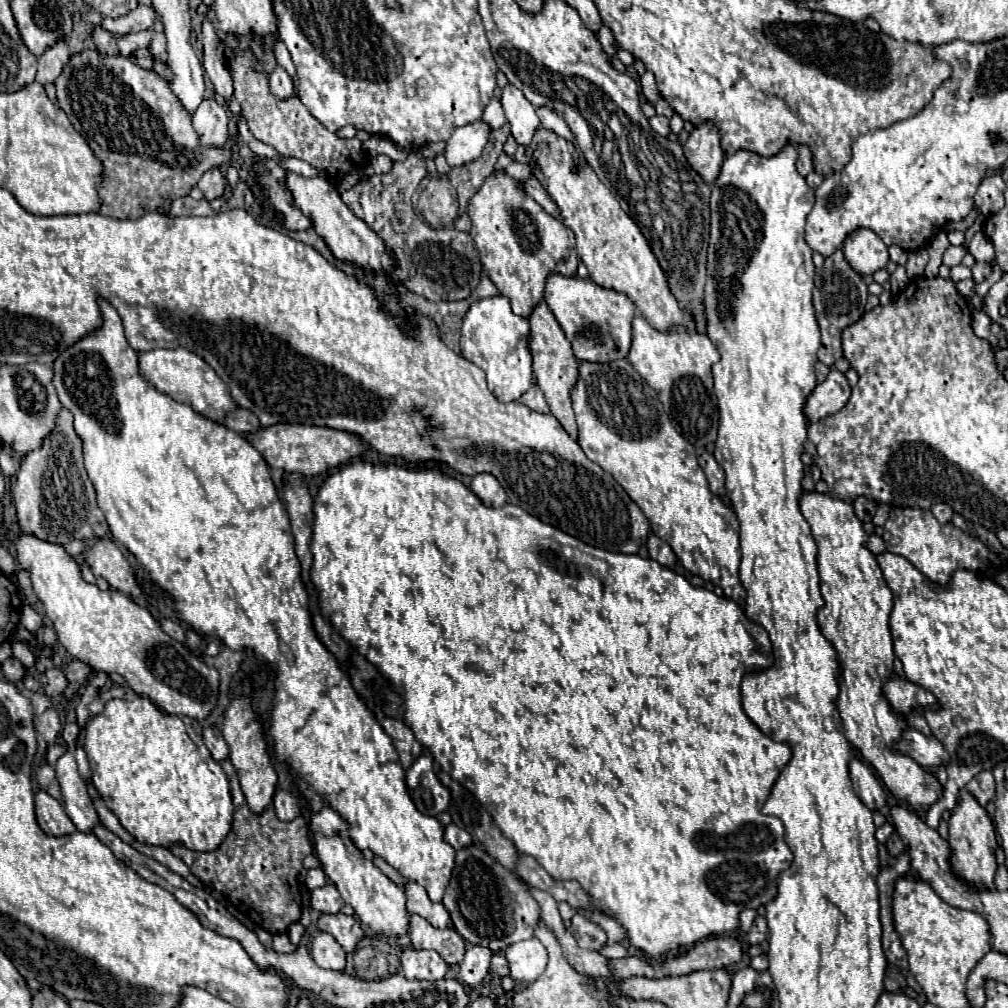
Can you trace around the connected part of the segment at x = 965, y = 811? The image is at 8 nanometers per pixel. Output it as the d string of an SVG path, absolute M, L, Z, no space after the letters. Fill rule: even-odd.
M967 789L959 791L957 803L951 811L949 845L953 851L953 857L951 857L953 869L961 879L965 879L967 883L971 883L975 887L989 887L989 889L995 887L993 885L993 875L997 869L997 863L995 863L995 851L997 851L995 827L987 815L987 811L977 803L977 799L973 799L973 795L969 795Z

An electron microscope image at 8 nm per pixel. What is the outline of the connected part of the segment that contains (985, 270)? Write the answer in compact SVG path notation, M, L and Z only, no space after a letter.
M975 263L975 267L971 271L973 271L973 281L983 283L991 273L991 265L989 263Z

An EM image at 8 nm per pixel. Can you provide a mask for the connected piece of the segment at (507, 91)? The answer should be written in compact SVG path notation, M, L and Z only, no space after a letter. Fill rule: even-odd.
M507 85L501 95L501 103L507 115L507 121L511 123L511 133L519 145L531 145L531 139L539 127L539 119L535 115L535 107L525 99L523 91Z

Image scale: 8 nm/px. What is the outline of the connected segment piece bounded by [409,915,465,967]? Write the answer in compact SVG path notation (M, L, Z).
M411 915L409 935L411 935L411 943L415 949L433 949L451 967L461 963L465 955L465 941L453 927L437 929L423 917Z

